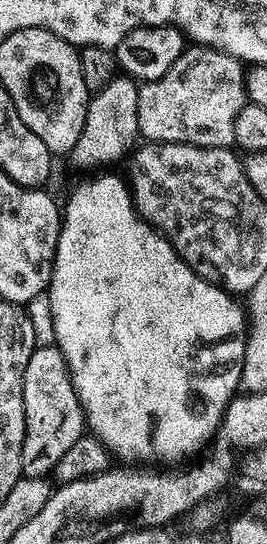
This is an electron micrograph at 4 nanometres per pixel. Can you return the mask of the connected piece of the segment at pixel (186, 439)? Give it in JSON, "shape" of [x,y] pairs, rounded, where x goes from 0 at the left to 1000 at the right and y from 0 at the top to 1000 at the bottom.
{"shape":[[[360,325],[348,333],[315,333],[258,358],[255,371],[236,371],[210,482],[195,493],[195,522],[180,526],[172,544],[187,550],[202,579],[206,640],[225,643],[255,680],[270,684],[270,702],[315,748],[326,787],[375,803],[438,842],[468,840],[479,851],[569,851],[581,840],[689,840],[820,790],[839,754],[899,715],[921,632],[914,568],[850,531],[745,509],[663,469],[659,456],[622,441],[614,430],[509,390],[509,371],[494,366],[494,351],[468,327],[461,333],[449,325]]]}

